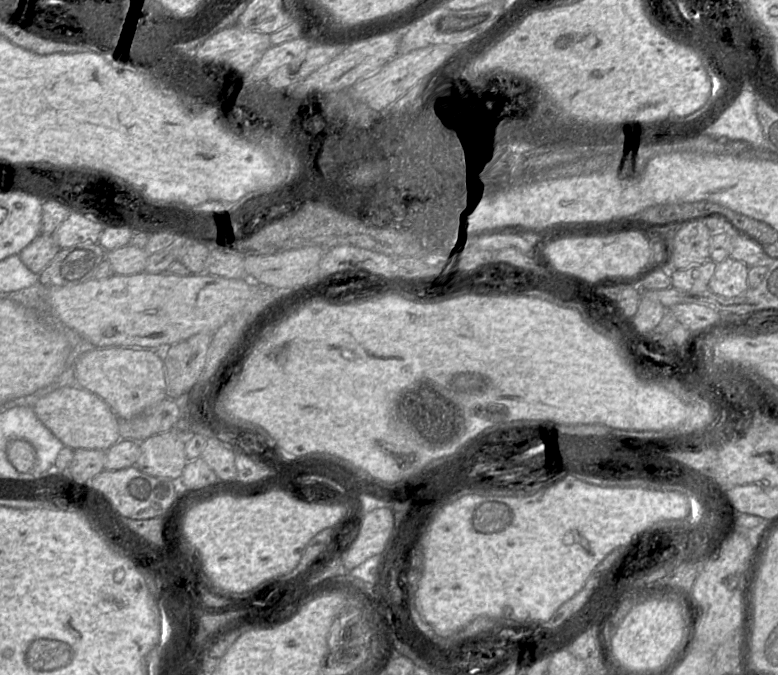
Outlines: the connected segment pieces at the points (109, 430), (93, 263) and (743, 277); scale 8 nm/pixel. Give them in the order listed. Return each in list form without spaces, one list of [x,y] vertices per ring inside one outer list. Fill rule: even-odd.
[[[58,388],[41,397],[33,410],[37,418],[65,447],[107,451],[120,440],[119,418],[105,401],[86,389]]]
[[[80,243],[61,249],[39,273],[44,286],[64,286],[83,283],[94,278],[106,251],[99,243]]]
[[[731,257],[716,263],[715,272],[708,283],[708,289],[713,293],[732,298],[748,290],[749,267]]]

